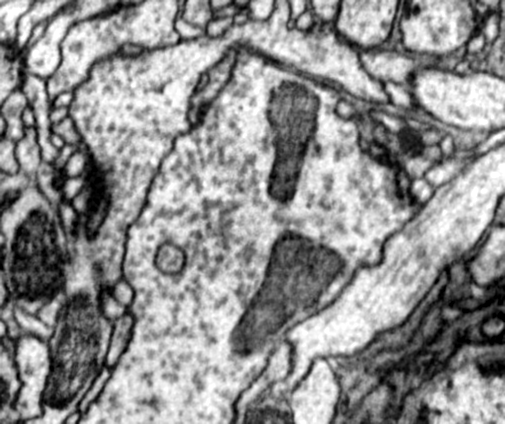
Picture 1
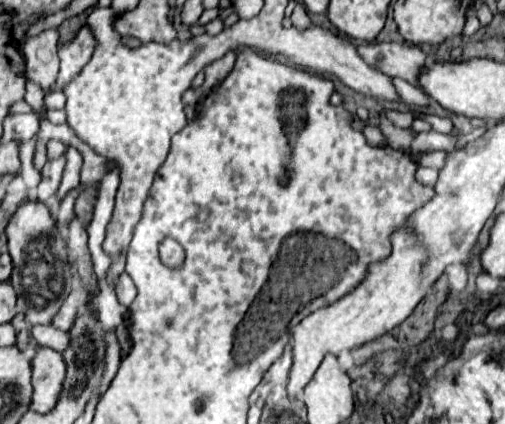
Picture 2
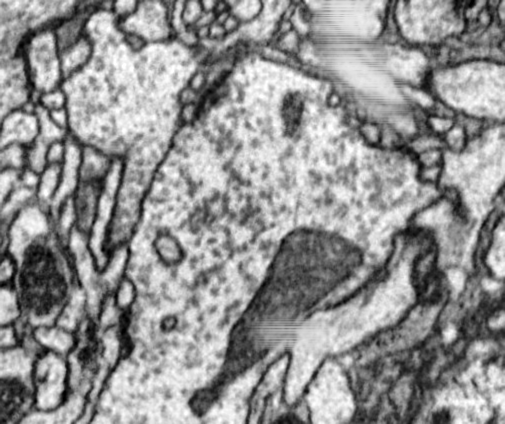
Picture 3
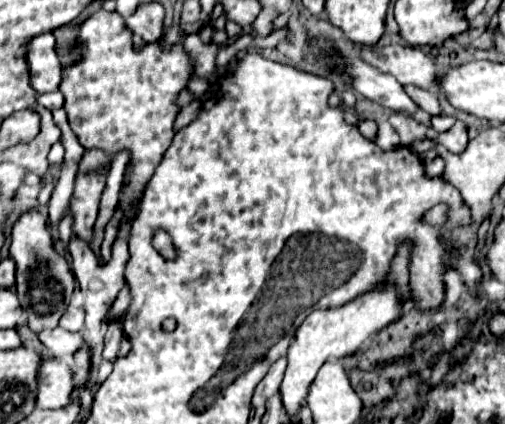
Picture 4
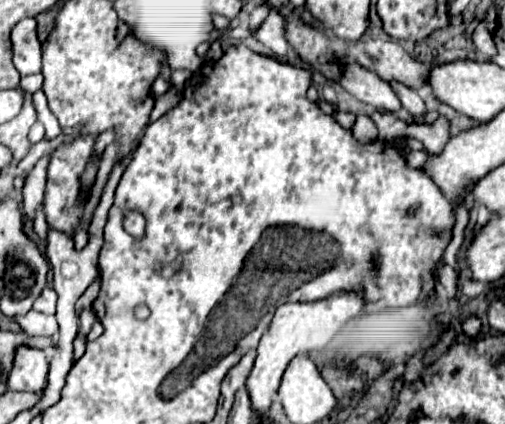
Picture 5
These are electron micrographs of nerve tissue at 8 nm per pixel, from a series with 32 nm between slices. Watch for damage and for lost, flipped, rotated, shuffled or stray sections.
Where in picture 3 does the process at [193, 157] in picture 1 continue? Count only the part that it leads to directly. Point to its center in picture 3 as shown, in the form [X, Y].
[268, 159]

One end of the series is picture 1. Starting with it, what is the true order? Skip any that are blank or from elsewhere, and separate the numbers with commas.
1, 2, 3, 4, 5

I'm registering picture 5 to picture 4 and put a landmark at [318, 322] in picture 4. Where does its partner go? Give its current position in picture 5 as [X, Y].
[290, 313]

